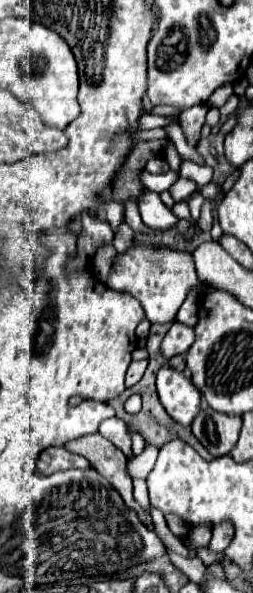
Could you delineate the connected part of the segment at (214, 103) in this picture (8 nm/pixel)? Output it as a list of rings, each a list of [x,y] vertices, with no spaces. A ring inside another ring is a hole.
[[[231,85],[219,87],[219,89],[209,97],[209,105],[211,105],[211,107],[223,107],[223,105],[227,103],[227,99],[231,97],[231,93],[233,93],[233,87],[231,87]]]

